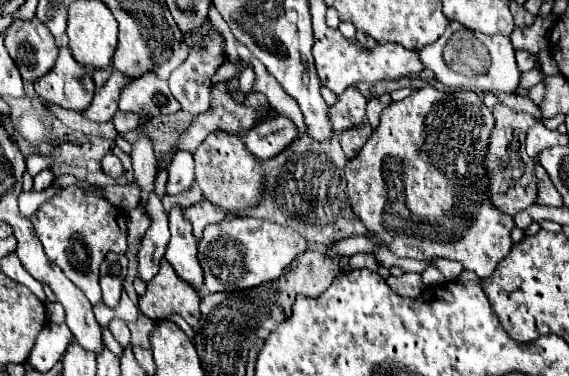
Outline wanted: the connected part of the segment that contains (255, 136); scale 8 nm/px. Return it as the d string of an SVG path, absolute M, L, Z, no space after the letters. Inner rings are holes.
M270 117L262 125L252 127L246 133L246 147L260 159L272 159L282 153L294 139L298 139L298 127L290 117Z

